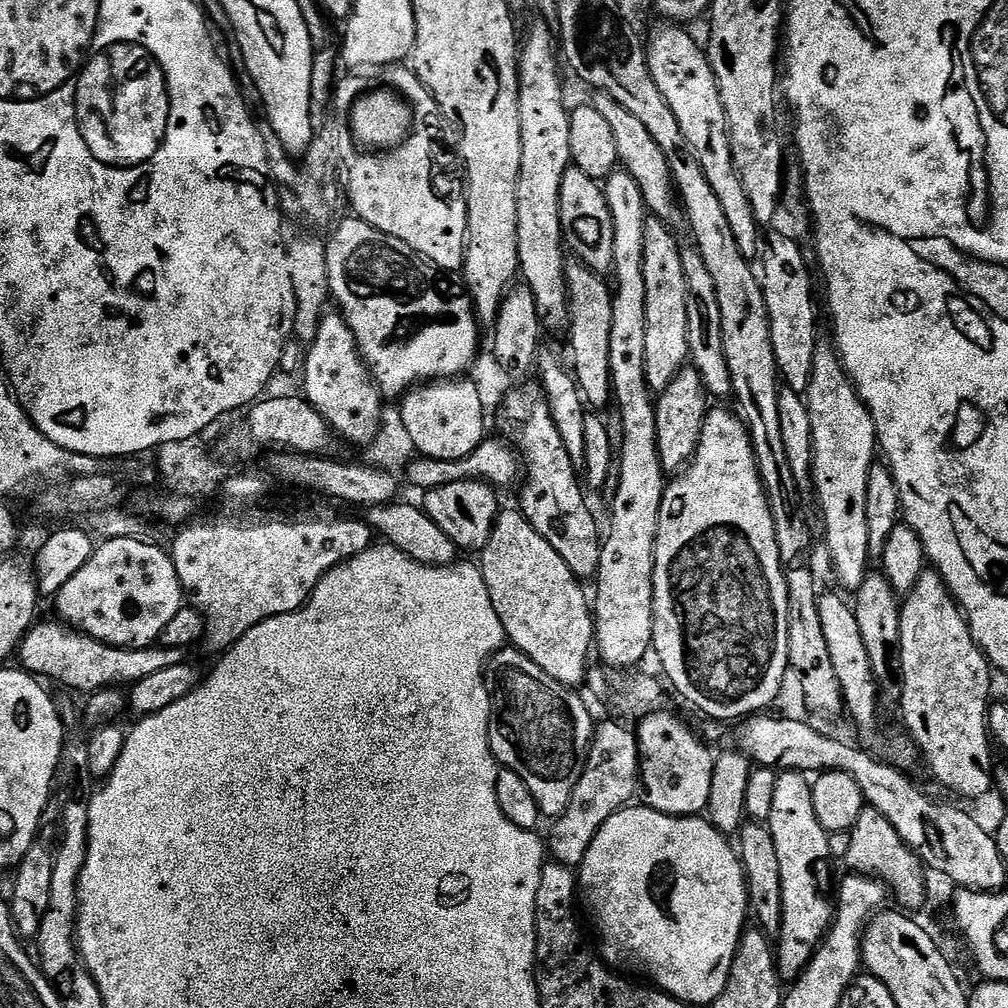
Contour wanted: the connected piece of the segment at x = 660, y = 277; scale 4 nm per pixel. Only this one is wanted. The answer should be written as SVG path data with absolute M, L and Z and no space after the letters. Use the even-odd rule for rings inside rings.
M655 218L644 222L644 265L646 278L646 382L653 393L659 394L670 386L688 360L686 342L686 274L682 270L681 247L676 246L669 225Z

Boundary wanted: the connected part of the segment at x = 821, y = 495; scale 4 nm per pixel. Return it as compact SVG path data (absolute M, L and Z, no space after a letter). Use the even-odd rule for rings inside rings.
M817 343L816 357L812 367L812 377L808 383L806 403L812 423L812 483L816 488L816 500L820 503L820 516L824 519L824 544L828 547L828 556L832 559L832 568L836 571L836 580L842 587L854 590L862 586L869 571L868 531L866 530L866 478L870 474L878 456L876 427L868 408L860 401L860 395L849 380L835 347Z

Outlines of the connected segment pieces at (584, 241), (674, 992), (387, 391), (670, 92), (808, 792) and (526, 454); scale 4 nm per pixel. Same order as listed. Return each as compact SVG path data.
M569 166L562 178L560 191L560 221L564 231L564 242L569 253L572 252L577 261L585 264L595 272L604 274L612 267L612 247L614 234L608 203L604 197L604 189L597 181L582 174L574 166Z
M629 806L621 810L621 812L615 812L610 819L598 830L598 834L594 838L594 842L590 842L590 850L586 850L586 858L580 863L578 869L578 892L582 897L582 904L588 907L588 912L592 915L592 920L596 923L596 932L600 935L600 948L598 947L599 955L602 957L605 964L613 970L625 970L629 968L632 972L641 972L644 976L649 976L651 983L655 987L659 988L661 992L666 992L668 995L673 996L676 1000L685 1000L690 1006L696 1006L696 1004L704 1004L704 1006L710 1006L719 998L722 994L722 990L726 986L726 982L730 978L730 966L734 962L734 954L738 950L738 942L740 936L744 932L746 925L750 920L750 909L748 906L748 879L744 877L744 867L740 864L740 857L737 849L732 848L730 845L729 837L725 836L723 832L717 832L716 827L712 825L703 815L698 816L667 816L665 812L659 812L653 808L647 806Z
M341 219L331 229L332 237L326 240L331 299L350 326L360 357L371 373L381 397L400 398L421 382L447 380L467 373L464 371L471 366L476 356L481 331L472 299L463 291L451 292L446 285L440 284L441 273L414 249L406 246L406 242L378 231L364 220L351 219Z
M676 22L656 23L660 24L649 30L646 43L650 74L658 90L662 90L662 98L666 98L670 110L674 110L674 118L678 118L678 126L686 142L690 142L690 150L694 150L694 158L698 158L698 166L702 166L706 182L710 182L718 202L722 202L722 211L730 222L730 230L734 230L738 250L742 250L746 257L755 257L758 252L758 225L732 164L727 114L720 101L719 84L715 80L711 62L701 42L699 44L684 29L687 27Z
M784 770L777 775L774 803L766 826L774 838L778 863L782 869L782 926L775 949L776 969L780 972L781 981L792 982L808 967L834 919L833 901L828 901L820 885L820 876L816 873L820 864L832 860L829 832L814 814L814 794L805 773Z
M539 383L520 384L504 396L496 428L501 437L514 449L522 472L528 477L520 492L519 511L534 528L562 556L574 576L591 581L600 568L602 528L595 524L592 509L585 500L578 469L572 464L566 446L551 417L547 396Z

